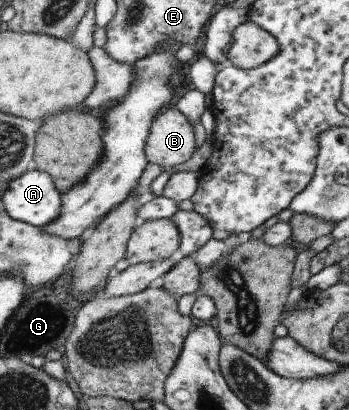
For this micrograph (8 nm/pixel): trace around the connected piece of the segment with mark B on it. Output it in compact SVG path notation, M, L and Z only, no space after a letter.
M169 108L162 114L156 116L152 122L152 130L144 148L146 161L157 164L163 169L174 170L179 164L188 162L198 147L198 133L194 130L192 123L176 108Z

